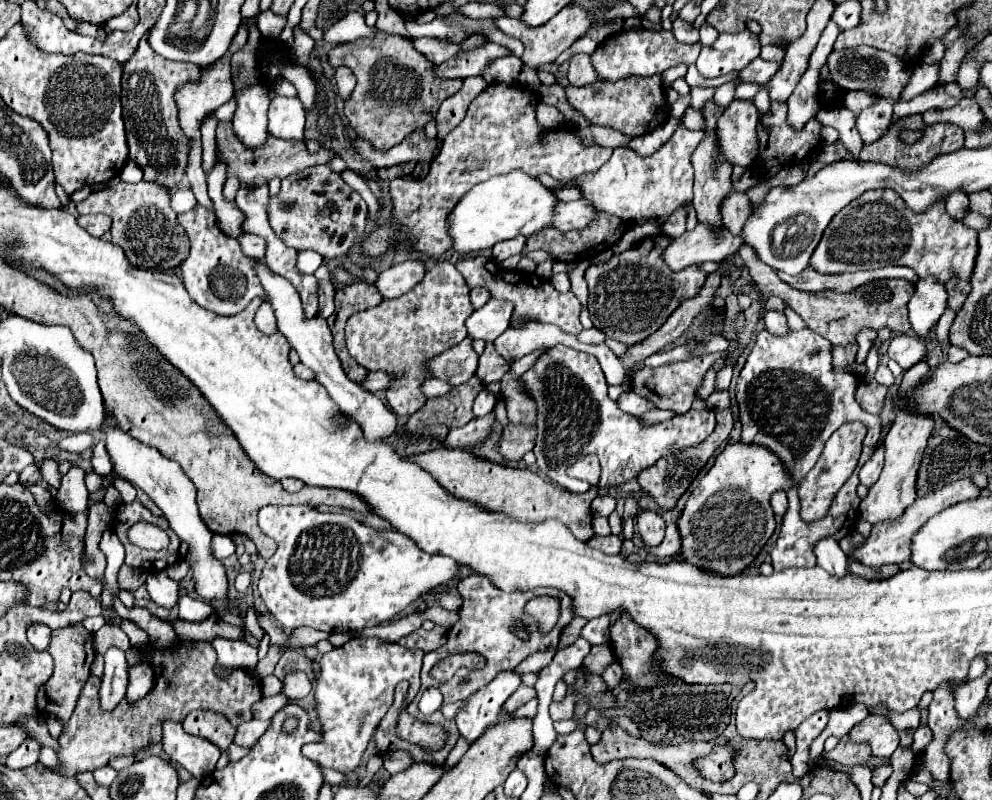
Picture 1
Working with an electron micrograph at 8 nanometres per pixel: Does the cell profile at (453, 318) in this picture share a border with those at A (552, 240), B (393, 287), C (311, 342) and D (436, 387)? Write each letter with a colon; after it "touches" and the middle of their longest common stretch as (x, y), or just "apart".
A: apart
B: touches (407, 291)
C: touches (391, 410)
D: touches (422, 387)

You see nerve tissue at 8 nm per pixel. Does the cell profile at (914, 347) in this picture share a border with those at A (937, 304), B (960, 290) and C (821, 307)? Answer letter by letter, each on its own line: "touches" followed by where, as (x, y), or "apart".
A: touches (918, 334)
B: apart
C: touches (902, 333)

